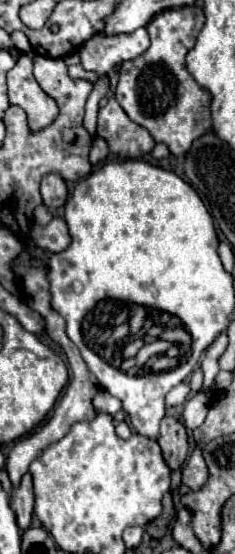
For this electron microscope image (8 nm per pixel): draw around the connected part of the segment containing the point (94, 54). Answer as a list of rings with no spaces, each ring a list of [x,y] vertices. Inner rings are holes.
[[[140,27],[138,31],[120,33],[120,35],[98,33],[90,37],[80,47],[78,53],[80,53],[84,69],[96,71],[98,75],[106,75],[110,69],[114,69],[122,61],[142,55],[148,47],[150,47],[148,31]]]

